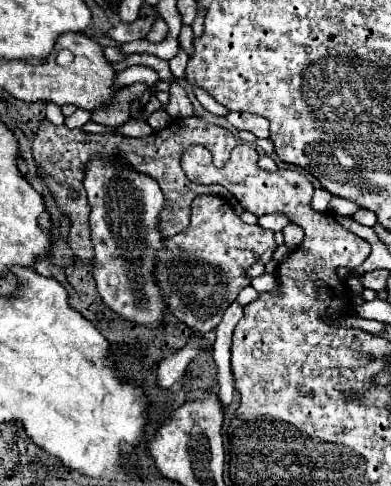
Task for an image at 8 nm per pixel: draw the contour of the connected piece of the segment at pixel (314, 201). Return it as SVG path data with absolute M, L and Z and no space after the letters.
M317 188L313 192L313 198L311 198L311 208L317 210L317 212L325 212L327 210L327 204L329 204L329 198L331 198L331 194L327 194L325 190Z

